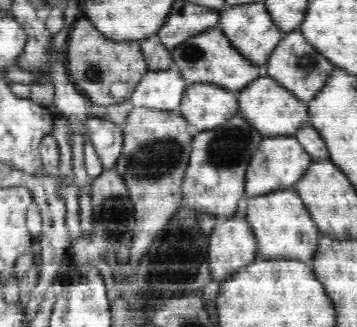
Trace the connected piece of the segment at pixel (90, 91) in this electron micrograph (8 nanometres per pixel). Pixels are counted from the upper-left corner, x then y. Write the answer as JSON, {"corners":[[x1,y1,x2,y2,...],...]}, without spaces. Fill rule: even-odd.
{"corners":[[79,16,70,27,67,39,69,41,65,59,67,73,75,87,88,98,89,103,107,107,129,100,139,81,150,70,146,58,143,57,140,40,113,41,103,36,89,18],[117,81,125,85,127,93,123,97,115,97,111,93,111,85]]}

